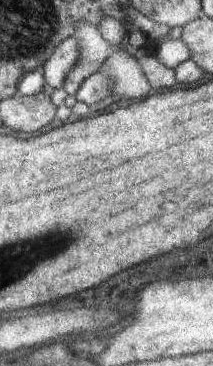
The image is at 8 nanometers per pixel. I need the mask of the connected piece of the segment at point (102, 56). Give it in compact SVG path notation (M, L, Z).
M79 22L75 35L81 43L81 60L68 76L63 90L67 96L76 96L83 81L97 72L108 59L115 47L102 34L98 27L86 22Z

